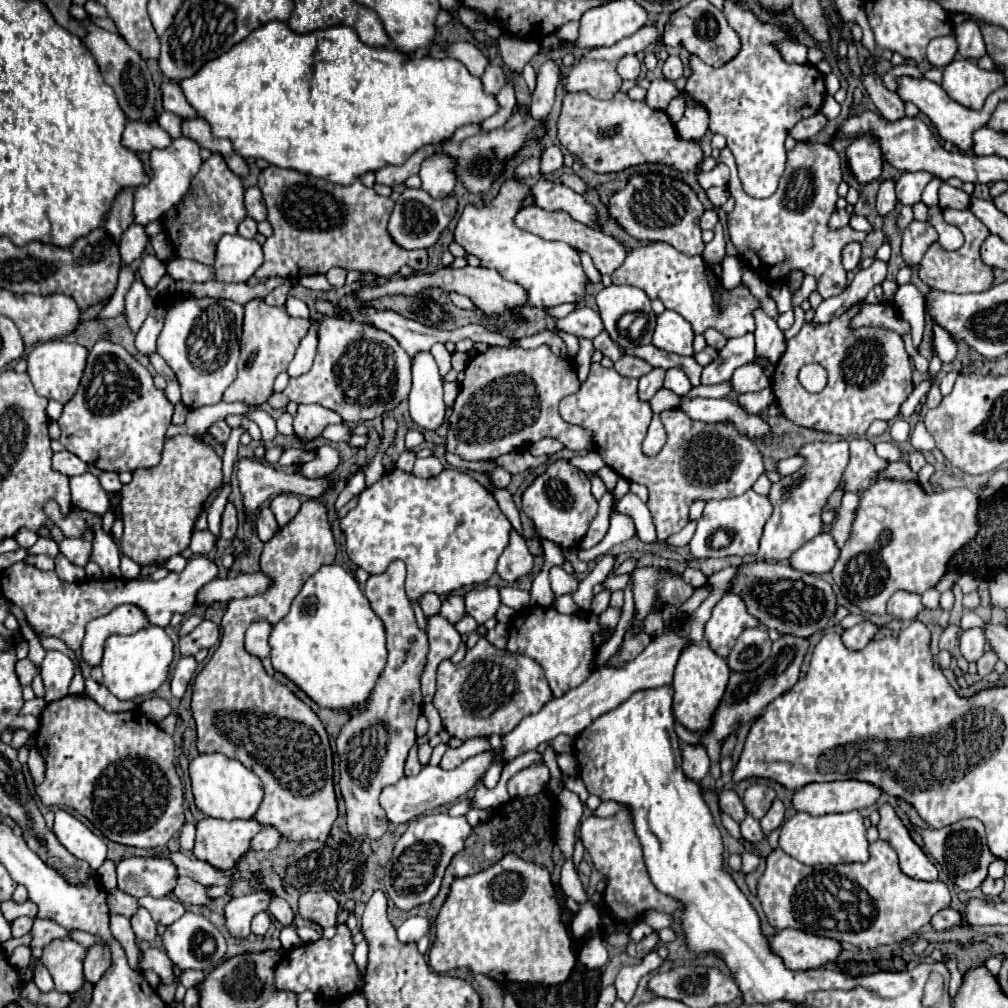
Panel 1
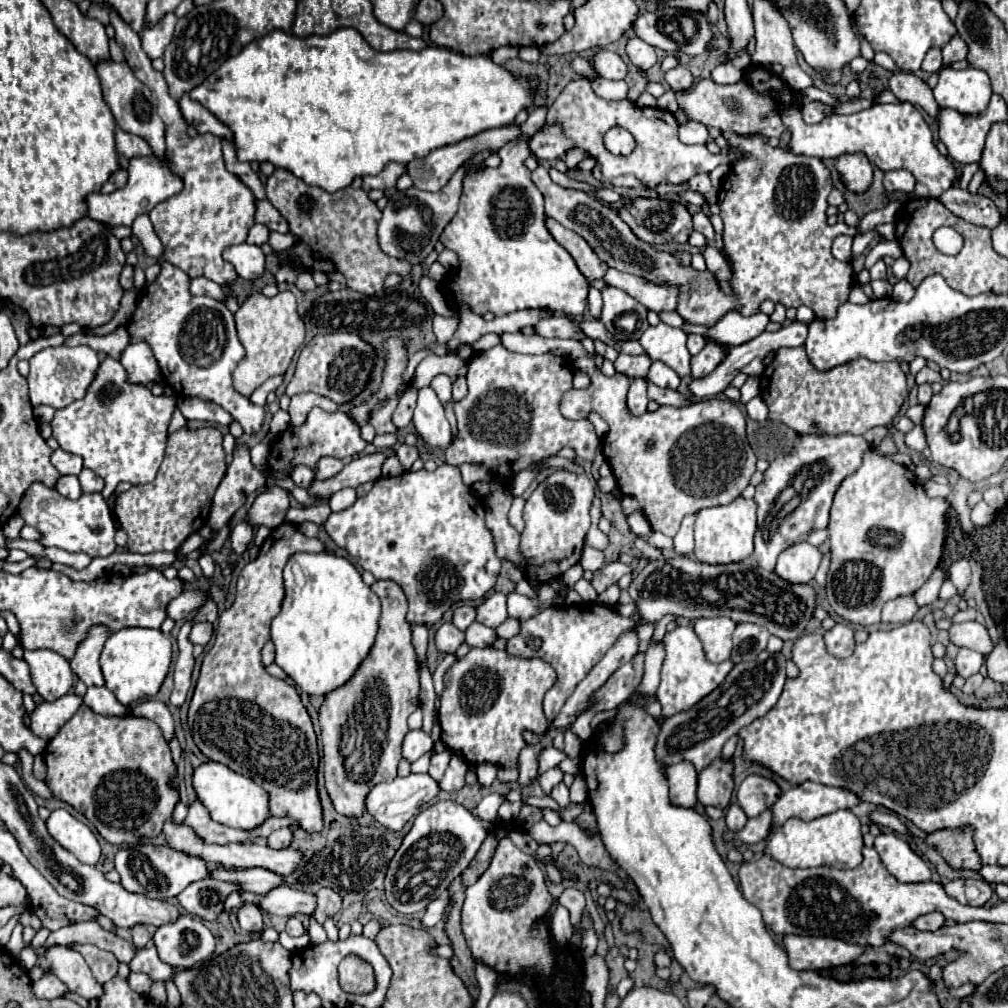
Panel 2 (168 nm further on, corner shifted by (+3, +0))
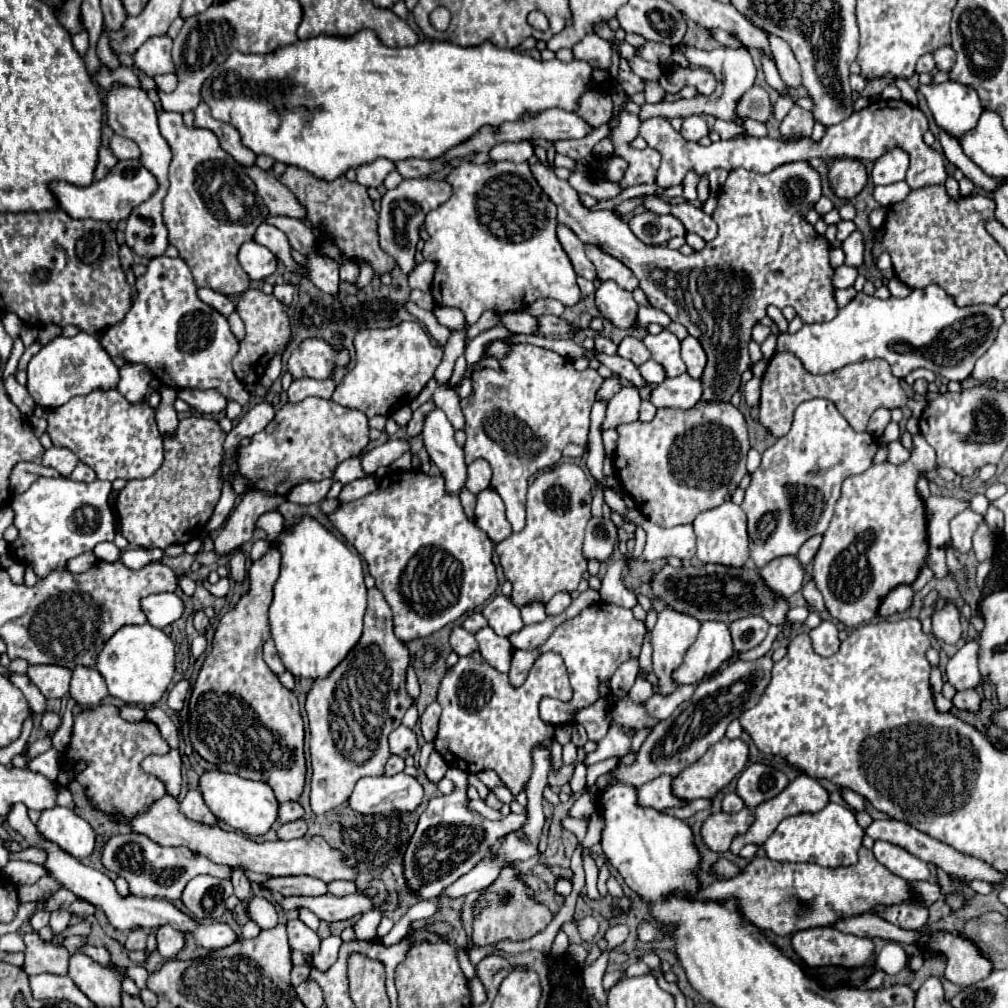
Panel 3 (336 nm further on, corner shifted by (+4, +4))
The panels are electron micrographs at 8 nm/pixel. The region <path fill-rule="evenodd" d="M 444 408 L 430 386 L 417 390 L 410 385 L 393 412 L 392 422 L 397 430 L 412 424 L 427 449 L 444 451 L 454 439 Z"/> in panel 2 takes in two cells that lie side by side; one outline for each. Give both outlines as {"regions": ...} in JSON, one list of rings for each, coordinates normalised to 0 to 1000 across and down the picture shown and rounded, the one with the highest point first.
{"regions":[[[[407,382],[396,397],[396,401],[390,409],[389,419],[395,426],[400,426],[409,421],[409,414],[413,405],[413,397],[415,396],[415,387]]],[[[427,383],[415,387],[409,422],[419,440],[426,446],[440,447],[449,438],[450,432],[440,405]]]]}

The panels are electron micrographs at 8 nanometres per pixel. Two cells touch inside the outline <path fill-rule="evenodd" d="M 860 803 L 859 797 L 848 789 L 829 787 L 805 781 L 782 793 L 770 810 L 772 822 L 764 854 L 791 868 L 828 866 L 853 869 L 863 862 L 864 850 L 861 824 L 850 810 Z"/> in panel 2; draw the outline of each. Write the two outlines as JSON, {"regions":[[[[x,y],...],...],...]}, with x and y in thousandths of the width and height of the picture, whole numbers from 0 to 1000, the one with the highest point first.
{"regions":[[[[799,775],[776,787],[765,800],[764,823],[773,821],[780,813],[786,812],[806,814],[828,805],[843,803],[852,797],[852,791],[841,783]]],[[[843,803],[828,805],[800,815],[786,812],[764,825],[758,847],[785,861],[821,859],[833,863],[846,862],[856,855],[854,819],[852,813]]]]}

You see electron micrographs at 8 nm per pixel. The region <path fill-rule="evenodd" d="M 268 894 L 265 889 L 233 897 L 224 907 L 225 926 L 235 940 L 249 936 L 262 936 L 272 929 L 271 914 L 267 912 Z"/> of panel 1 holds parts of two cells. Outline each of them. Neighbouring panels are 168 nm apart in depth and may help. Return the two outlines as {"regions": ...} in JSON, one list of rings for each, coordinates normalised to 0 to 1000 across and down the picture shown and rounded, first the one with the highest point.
{"regions":[[[[263,882],[231,890],[222,900],[223,919],[233,933],[245,932],[249,929],[250,911],[259,904],[265,904],[266,887]]],[[[259,904],[259,906],[256,906],[252,911],[250,911],[249,915],[249,927],[252,929],[260,929],[268,926],[270,922],[270,916],[269,916],[269,907],[265,904]]]]}

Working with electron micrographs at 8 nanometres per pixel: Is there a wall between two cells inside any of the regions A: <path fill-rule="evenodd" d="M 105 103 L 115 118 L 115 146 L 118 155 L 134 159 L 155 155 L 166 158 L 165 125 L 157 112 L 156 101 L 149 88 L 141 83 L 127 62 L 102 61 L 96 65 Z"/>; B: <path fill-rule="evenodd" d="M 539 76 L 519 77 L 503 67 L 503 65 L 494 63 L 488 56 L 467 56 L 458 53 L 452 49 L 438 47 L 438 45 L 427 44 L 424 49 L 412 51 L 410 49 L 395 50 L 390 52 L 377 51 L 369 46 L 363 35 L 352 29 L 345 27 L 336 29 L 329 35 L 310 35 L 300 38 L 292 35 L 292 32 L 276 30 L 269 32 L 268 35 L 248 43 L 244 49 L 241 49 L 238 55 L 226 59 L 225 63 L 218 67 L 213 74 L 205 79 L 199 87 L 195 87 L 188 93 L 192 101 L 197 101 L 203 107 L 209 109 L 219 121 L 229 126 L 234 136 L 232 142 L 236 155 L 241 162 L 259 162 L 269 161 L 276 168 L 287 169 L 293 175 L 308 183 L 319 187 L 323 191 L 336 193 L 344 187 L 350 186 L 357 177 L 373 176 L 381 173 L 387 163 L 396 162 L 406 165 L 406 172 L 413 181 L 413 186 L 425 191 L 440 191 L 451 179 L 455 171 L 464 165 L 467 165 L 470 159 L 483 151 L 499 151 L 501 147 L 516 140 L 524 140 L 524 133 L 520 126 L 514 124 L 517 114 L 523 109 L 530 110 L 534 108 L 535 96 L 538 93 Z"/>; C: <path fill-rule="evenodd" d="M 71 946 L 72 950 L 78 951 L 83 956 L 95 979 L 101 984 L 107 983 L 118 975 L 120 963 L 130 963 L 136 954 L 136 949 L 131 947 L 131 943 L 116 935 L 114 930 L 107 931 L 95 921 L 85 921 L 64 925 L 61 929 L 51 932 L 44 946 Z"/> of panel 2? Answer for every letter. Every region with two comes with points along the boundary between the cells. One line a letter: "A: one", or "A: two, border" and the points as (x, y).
A: two, border (116, 128), (119, 127), (126, 132), (140, 136), (150, 147), (152, 154)
B: two, border (513, 124), (485, 128), (458, 142), (445, 144), (425, 156), (417, 157), (406, 166)
C: two, border (69, 945), (72, 943), (91, 943), (108, 950), (120, 962)

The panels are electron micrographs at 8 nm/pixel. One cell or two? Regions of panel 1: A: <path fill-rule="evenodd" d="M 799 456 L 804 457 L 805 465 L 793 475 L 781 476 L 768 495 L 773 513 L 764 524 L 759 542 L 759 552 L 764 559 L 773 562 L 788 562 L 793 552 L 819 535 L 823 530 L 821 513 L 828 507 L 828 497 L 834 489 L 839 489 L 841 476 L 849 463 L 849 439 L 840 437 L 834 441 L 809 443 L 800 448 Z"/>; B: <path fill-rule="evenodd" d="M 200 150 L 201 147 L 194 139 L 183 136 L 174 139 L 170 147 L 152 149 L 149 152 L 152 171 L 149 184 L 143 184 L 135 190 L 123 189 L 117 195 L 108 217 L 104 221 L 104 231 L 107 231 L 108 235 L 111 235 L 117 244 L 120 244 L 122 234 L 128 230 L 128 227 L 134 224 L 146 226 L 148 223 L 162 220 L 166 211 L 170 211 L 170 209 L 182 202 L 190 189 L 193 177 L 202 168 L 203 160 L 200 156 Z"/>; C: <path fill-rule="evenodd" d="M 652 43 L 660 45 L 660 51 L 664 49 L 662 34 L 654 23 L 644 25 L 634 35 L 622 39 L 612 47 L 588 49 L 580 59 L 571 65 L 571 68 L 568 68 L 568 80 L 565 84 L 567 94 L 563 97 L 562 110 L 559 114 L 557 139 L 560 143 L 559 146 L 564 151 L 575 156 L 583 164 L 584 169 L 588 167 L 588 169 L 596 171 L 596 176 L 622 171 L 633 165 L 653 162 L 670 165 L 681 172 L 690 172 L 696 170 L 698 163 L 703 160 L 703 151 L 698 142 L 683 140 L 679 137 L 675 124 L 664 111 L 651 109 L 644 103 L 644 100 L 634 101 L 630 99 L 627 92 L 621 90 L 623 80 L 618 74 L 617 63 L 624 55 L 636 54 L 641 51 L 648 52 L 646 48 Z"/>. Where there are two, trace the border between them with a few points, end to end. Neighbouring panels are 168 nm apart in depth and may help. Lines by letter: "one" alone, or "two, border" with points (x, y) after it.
A: one
B: two, border (133, 190), (132, 220), (135, 223)
C: two, border (620, 90), (609, 98), (603, 99), (596, 98), (582, 91), (567, 94)

